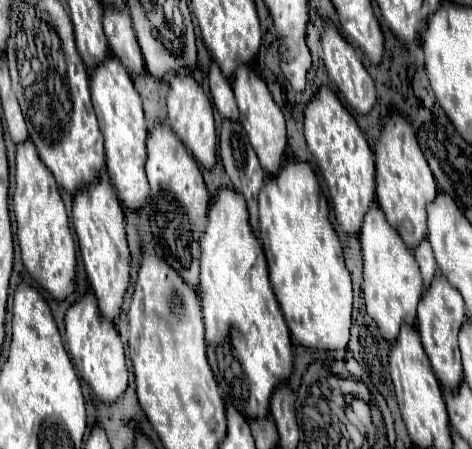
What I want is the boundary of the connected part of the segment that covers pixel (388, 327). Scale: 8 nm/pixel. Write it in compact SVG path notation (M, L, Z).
M373 204L365 214L359 240L363 250L363 294L367 314L377 322L381 334L393 342L399 336L403 322L415 324L415 310L423 294L421 270L413 252L399 238L397 230L389 226L383 210L377 204Z

